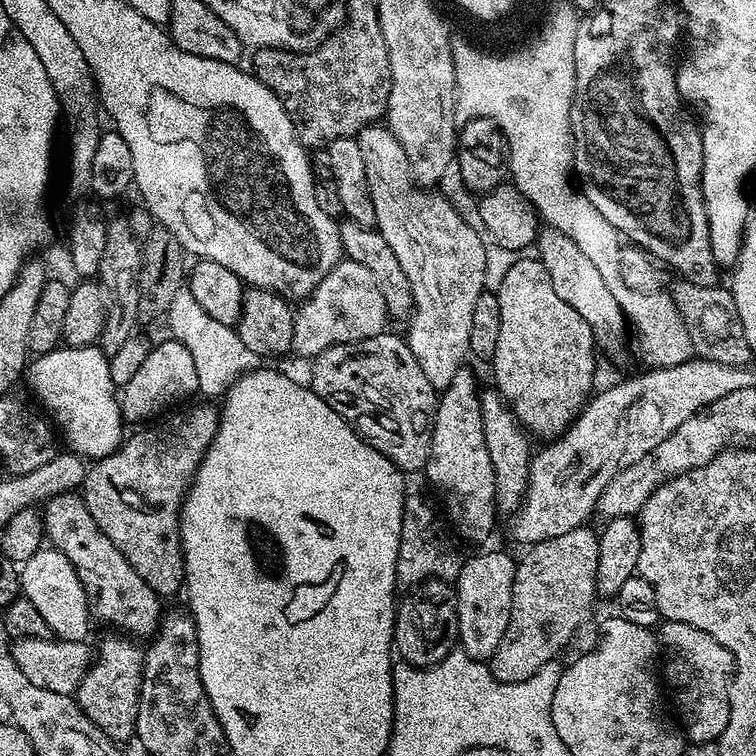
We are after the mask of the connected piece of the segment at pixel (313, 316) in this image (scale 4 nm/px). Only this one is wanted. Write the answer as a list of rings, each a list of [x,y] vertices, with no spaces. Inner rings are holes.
[[[347,258],[341,259],[339,264],[332,267],[330,274],[326,274],[326,278],[318,282],[316,289],[294,313],[291,351],[308,358],[315,358],[320,352],[336,344],[374,338],[385,331],[384,323],[389,323],[390,320],[386,302],[376,283],[370,278],[370,270]]]

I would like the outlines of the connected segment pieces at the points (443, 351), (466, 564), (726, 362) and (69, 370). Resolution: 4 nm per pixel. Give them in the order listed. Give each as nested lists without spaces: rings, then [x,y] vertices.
[[[377,122],[363,128],[358,139],[362,162],[366,162],[368,193],[374,202],[374,228],[394,250],[402,271],[410,278],[410,290],[414,290],[416,310],[406,324],[406,341],[430,385],[443,390],[470,356],[470,321],[478,298],[486,290],[488,246],[443,191],[422,188],[413,180],[406,150],[387,126]]]
[[[480,552],[461,563],[460,574],[454,581],[460,631],[458,644],[470,658],[491,661],[494,650],[498,650],[498,642],[502,642],[502,634],[506,634],[516,565],[517,561],[504,552]]]
[[[683,278],[670,288],[670,295],[682,322],[688,331],[687,336],[692,343],[692,351],[699,359],[718,362],[722,366],[742,368],[751,365],[754,355],[747,345],[742,321],[738,318],[731,291],[723,286],[698,286]]]
[[[61,346],[52,352],[39,353],[27,365],[27,380],[33,394],[44,403],[43,411],[52,412],[51,419],[59,435],[62,440],[64,435],[68,443],[65,445],[76,455],[95,462],[120,447],[126,436],[126,423],[120,412],[118,386],[110,378],[108,356],[99,347]]]

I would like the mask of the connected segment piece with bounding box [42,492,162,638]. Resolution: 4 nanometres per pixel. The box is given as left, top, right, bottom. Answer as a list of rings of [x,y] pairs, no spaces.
[[[66,492],[55,496],[43,505],[42,515],[51,547],[70,558],[70,566],[74,566],[78,580],[82,582],[82,590],[86,590],[89,617],[95,623],[97,620],[100,624],[109,624],[112,630],[132,638],[151,637],[160,626],[161,597],[150,590],[142,578],[138,578],[138,570],[122,558],[122,550],[118,550],[102,530],[98,530],[98,522],[90,518],[83,495]]]

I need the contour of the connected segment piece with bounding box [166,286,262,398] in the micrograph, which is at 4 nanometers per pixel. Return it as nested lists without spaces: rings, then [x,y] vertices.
[[[186,286],[180,287],[167,310],[166,321],[171,337],[190,351],[198,375],[198,392],[206,398],[218,398],[227,392],[229,385],[245,372],[261,367],[262,358],[248,349],[236,328],[222,326],[203,310]]]

